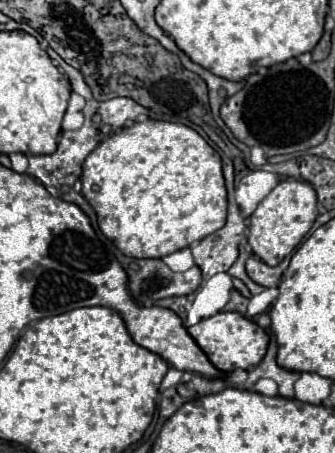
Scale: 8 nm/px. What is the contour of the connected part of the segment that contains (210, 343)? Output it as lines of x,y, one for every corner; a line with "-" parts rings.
218,312
216,316
200,320
196,326
188,328
188,334
196,340
196,344
202,348
202,352
208,356
208,360
220,370
220,372
232,372
232,370
250,370
266,354
268,348
268,334
254,324
252,320
244,318
238,312

